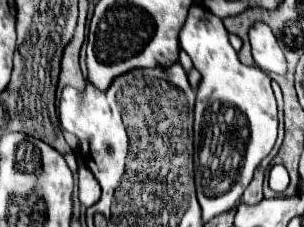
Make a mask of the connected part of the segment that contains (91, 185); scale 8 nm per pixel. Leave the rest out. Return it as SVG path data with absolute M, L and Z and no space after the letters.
M88 168L78 170L78 188L80 188L82 206L88 208L100 200L100 184Z

